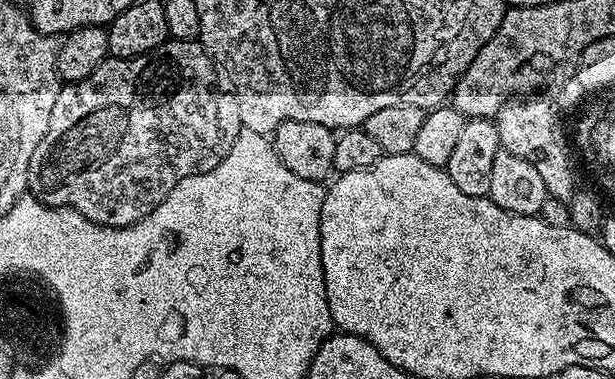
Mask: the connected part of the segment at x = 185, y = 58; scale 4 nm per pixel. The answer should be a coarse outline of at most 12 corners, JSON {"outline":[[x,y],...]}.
{"outline":[[194,40],[65,83],[27,191],[146,218],[230,154],[236,94]]}

